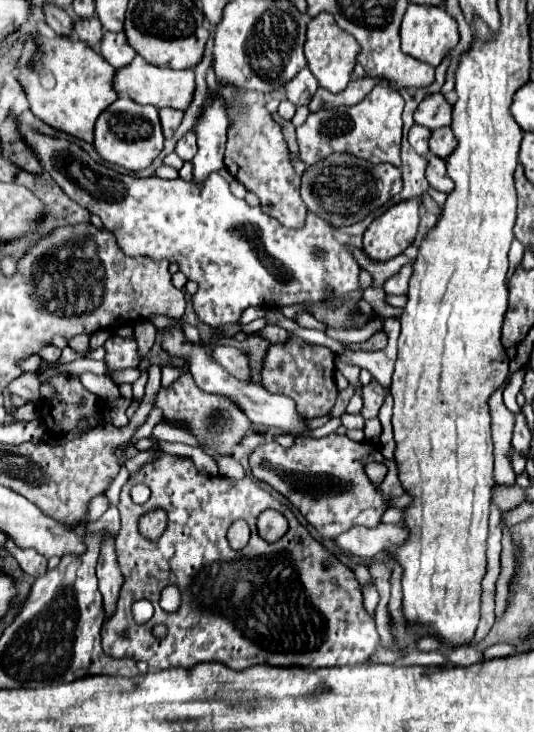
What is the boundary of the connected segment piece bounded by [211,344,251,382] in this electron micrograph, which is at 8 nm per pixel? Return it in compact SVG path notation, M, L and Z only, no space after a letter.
M219 344L213 350L211 358L219 366L223 366L231 376L235 376L235 378L239 378L243 382L249 382L249 378L251 378L251 374L249 374L249 354L241 352L239 348L231 348L231 346Z

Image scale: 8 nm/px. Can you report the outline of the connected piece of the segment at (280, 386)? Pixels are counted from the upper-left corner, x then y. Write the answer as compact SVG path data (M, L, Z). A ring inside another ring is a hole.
M291 338L287 344L271 344L265 364L263 364L263 386L269 392L283 392L291 396L297 404L299 414L305 418L315 418L329 414L335 398L337 398L337 386L335 386L335 354L325 346L311 346L305 344L299 338Z

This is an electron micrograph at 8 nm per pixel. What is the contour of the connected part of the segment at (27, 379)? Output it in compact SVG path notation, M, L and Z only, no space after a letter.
M59 360L45 364L41 370L27 372L27 374L21 374L19 378L15 378L15 380L5 388L5 392L3 392L4 408L7 414L9 415L9 412L14 408L12 400L9 400L9 394L17 394L17 396L21 396L21 398L27 400L27 402L37 402L37 400L39 400L39 386L41 386L41 382L39 382L41 372L45 372L45 370L49 370L49 368L57 368L57 366L59 366Z

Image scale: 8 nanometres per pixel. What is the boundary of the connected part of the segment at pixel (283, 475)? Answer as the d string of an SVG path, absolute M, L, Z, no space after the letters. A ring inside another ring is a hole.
M329 434L325 438L299 436L291 448L283 448L275 440L267 440L251 452L249 468L257 480L267 482L275 490L285 490L281 484L287 484L287 490L281 494L301 510L307 522L315 526L323 538L331 540L355 524L367 528L379 526L391 500L405 494L395 460L387 460L379 454L379 446L371 442L353 442L339 434ZM373 460L383 462L389 468L381 484L373 484L365 474L365 466Z

